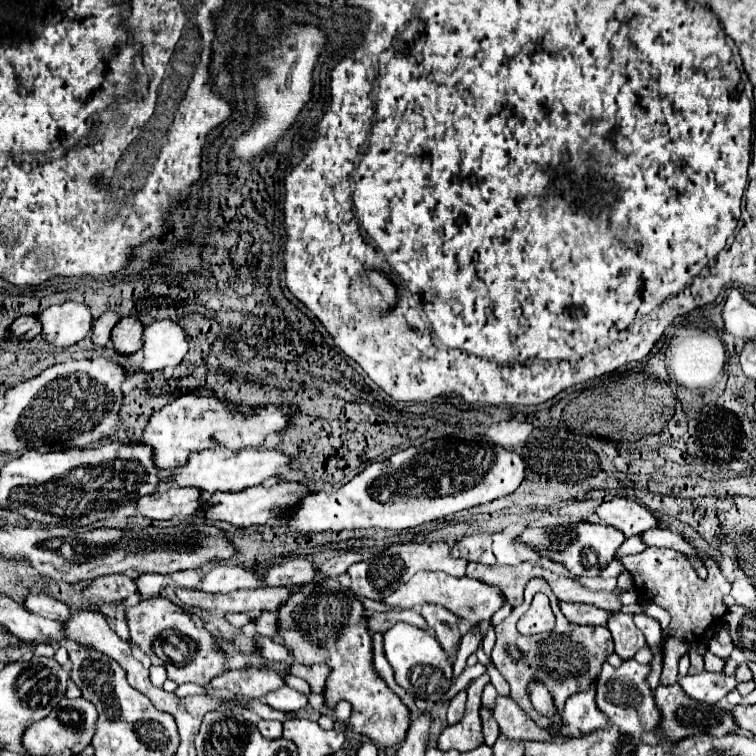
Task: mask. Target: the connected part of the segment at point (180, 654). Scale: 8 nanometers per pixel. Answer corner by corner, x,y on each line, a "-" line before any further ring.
156,596
140,600
126,612
126,622
130,628
132,644
136,644
152,664
164,664
168,670
168,678
178,684
196,682
198,686
206,688
212,678
230,670
226,652
218,646
218,640
204,628
202,618
182,610
168,598

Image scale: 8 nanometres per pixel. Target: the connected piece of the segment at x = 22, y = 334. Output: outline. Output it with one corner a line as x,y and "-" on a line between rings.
30,314
30,316
20,316
14,320
14,324
10,326
10,334
12,338
22,338
22,340
30,340
36,334
42,332
42,324
38,320
38,314

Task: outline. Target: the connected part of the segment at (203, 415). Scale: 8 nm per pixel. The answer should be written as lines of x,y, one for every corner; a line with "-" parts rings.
202,390
202,396
198,392
188,392
152,414
140,442
146,442
154,448
156,466
160,470
172,470
188,464
192,452
202,452
216,444
230,448
264,446
268,438
276,438
286,432
294,414
296,406
290,402
238,408
218,398
212,390

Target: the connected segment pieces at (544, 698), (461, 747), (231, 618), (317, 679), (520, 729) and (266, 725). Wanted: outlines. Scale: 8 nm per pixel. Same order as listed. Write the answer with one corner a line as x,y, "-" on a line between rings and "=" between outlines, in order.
532,682
530,688
530,700
532,700
532,706
538,710
538,712
548,712
548,716
552,718
552,728
556,728
560,724
560,716
556,714
554,710
554,704
552,704
552,696
548,694
548,690
544,688
544,684
540,682
=
482,674
480,678
472,680
466,688
468,692
468,702
466,702
466,714
464,718
442,730
436,746
442,752
448,750
458,750
458,752
470,752
478,746
484,744
484,736
482,736
482,718
480,718
480,698
482,698
482,690
484,686
490,682
488,674
=
228,613
224,618
232,624
232,626
236,626
236,628
242,628
244,624
253,623
254,618
256,618
256,614
254,613
=
294,662
294,664
290,664
290,666
286,668
286,674
294,674
294,676
304,678
304,680
310,684
312,694
322,694
324,682
326,682
326,678
330,676
330,666
326,666
326,664
304,666
304,664
=
498,696
498,702
496,702
496,708
492,714
500,726
500,732
506,738
512,738
512,740
552,740
550,732
536,726
532,720
528,720
528,716
510,698
=
260,720
258,722
258,728
260,728
260,732
262,732
262,736
264,738
270,738
270,740
274,740
274,738
280,738
282,734
282,724
280,722
276,722
276,720

